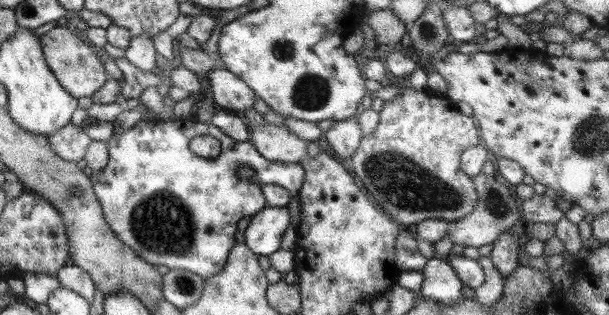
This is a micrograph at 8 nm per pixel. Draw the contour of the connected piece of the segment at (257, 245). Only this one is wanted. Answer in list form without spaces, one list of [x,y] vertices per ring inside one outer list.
[[[266,206],[251,215],[243,233],[245,246],[257,256],[268,256],[279,250],[283,233],[290,227],[286,206]]]

